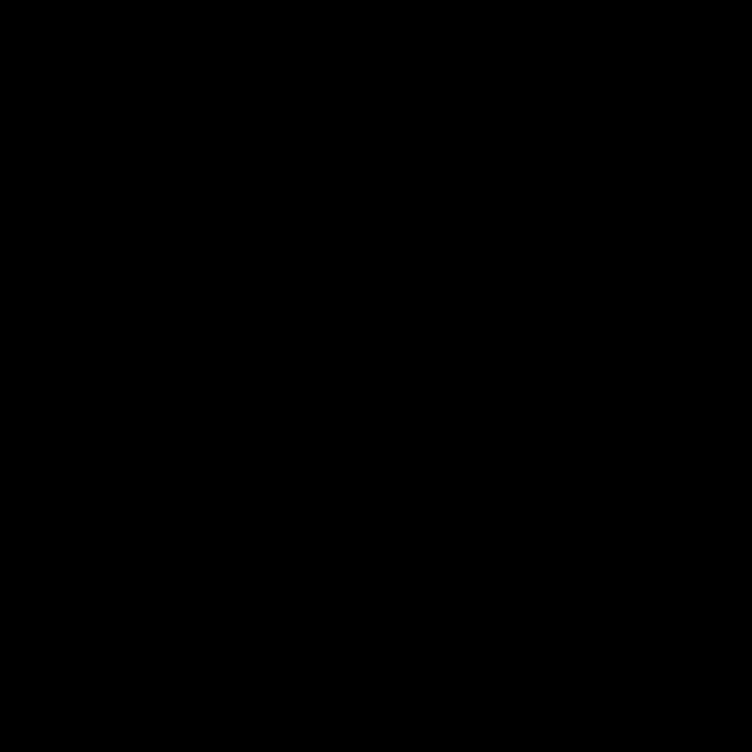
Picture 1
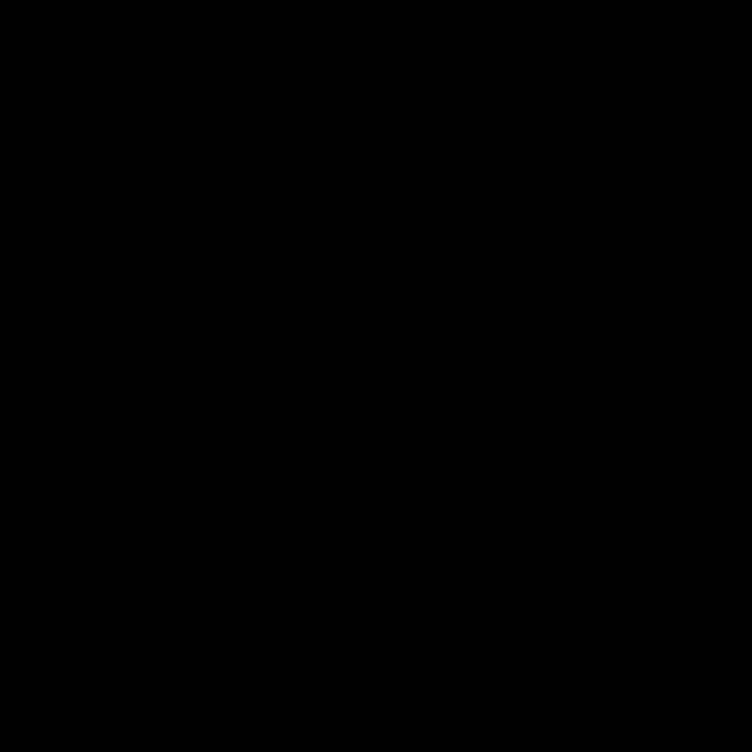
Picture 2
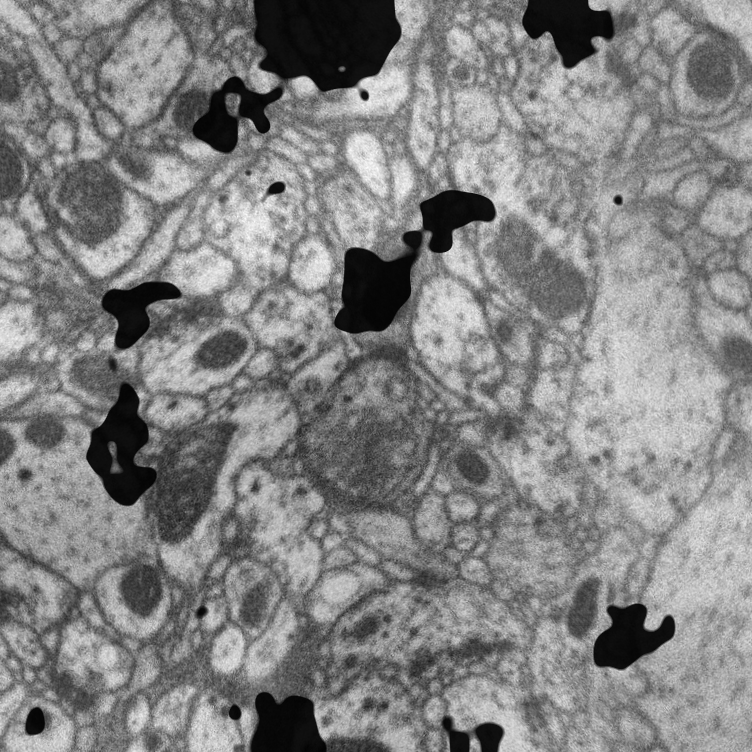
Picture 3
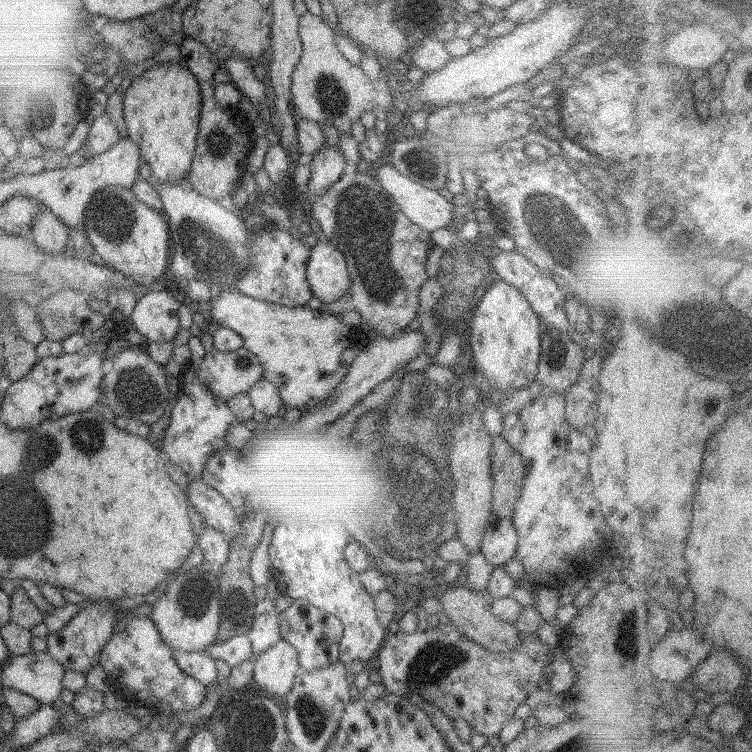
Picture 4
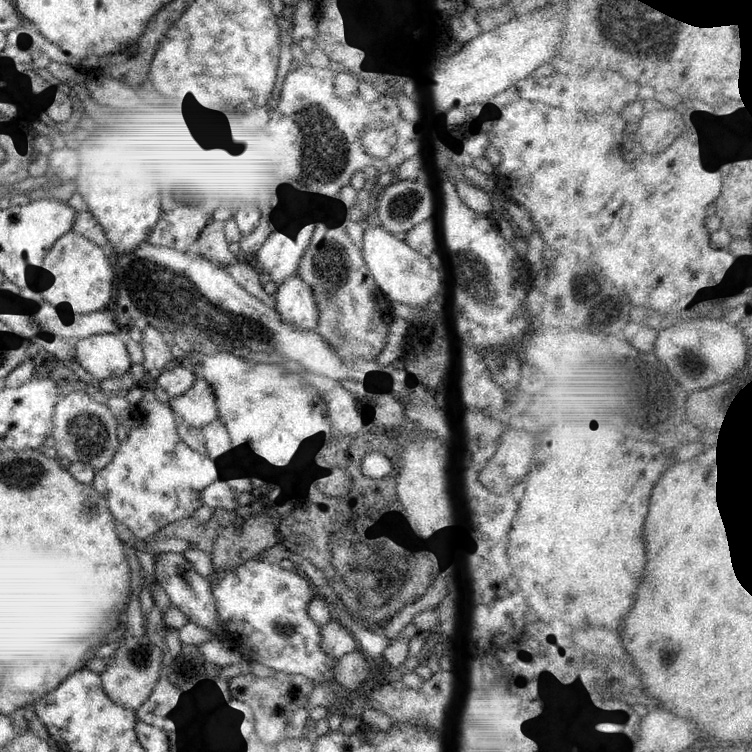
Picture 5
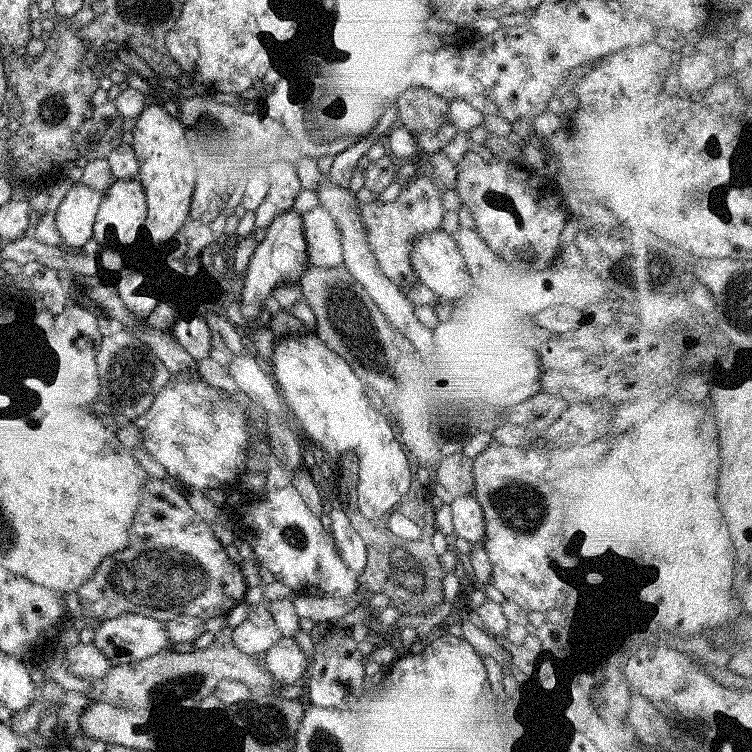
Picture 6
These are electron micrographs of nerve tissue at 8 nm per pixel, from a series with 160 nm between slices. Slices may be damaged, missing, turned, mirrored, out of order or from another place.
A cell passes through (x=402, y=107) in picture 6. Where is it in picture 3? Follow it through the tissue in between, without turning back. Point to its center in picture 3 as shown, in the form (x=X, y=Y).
(x=476, y=114)

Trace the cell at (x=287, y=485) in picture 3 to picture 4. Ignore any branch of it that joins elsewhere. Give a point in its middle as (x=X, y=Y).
(x=308, y=561)

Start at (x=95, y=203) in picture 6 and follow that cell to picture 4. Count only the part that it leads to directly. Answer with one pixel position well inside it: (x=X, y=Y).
(x=67, y=193)

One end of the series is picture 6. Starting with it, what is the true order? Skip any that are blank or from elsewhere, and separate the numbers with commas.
6, 5, 4, 3

